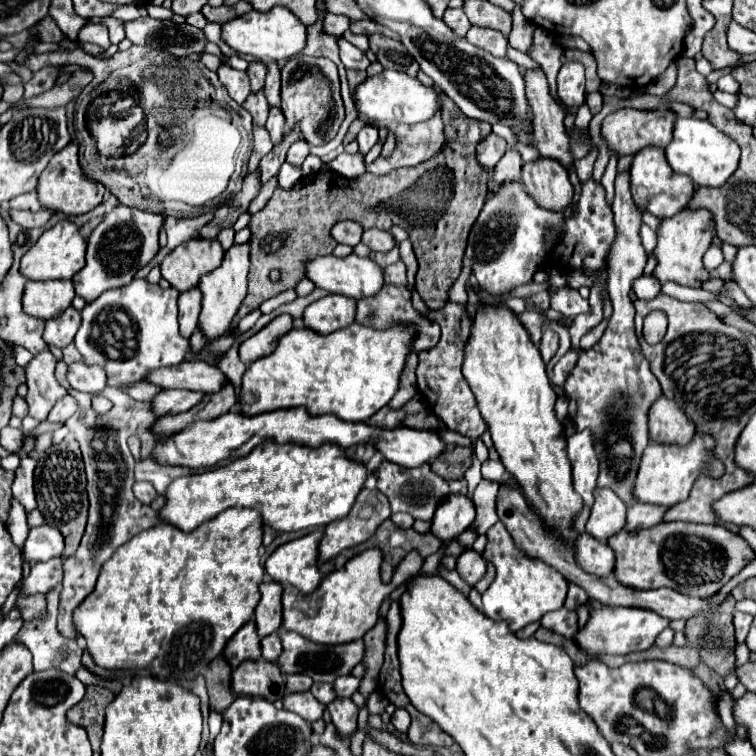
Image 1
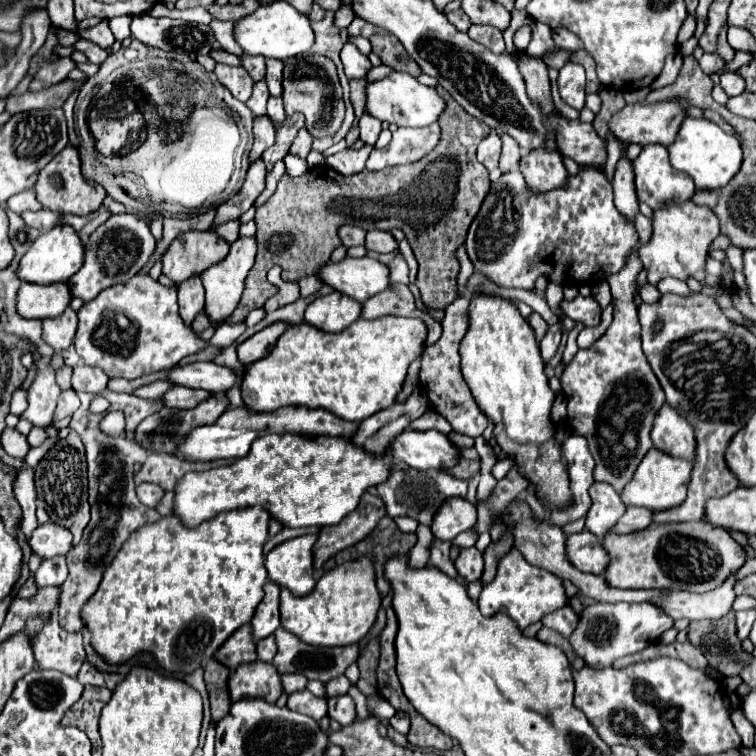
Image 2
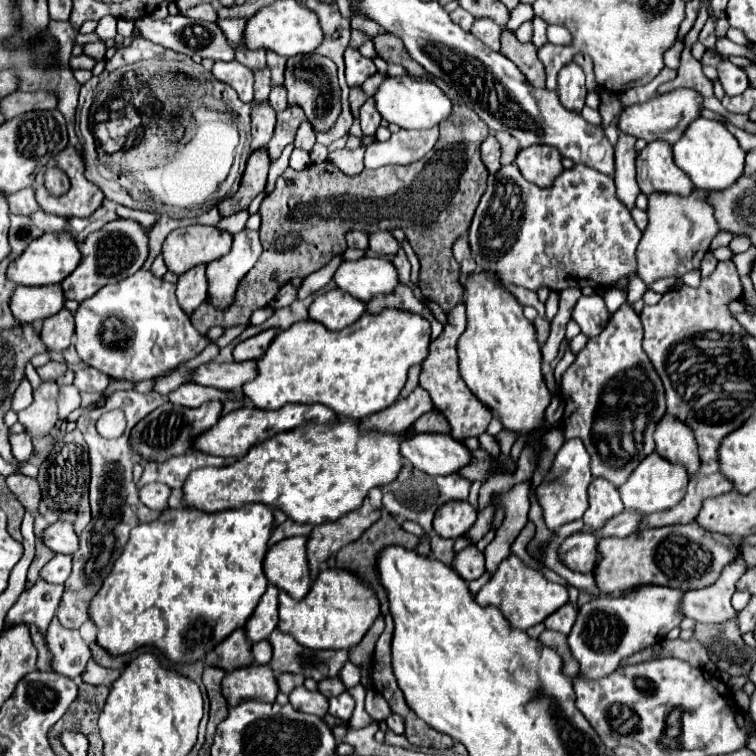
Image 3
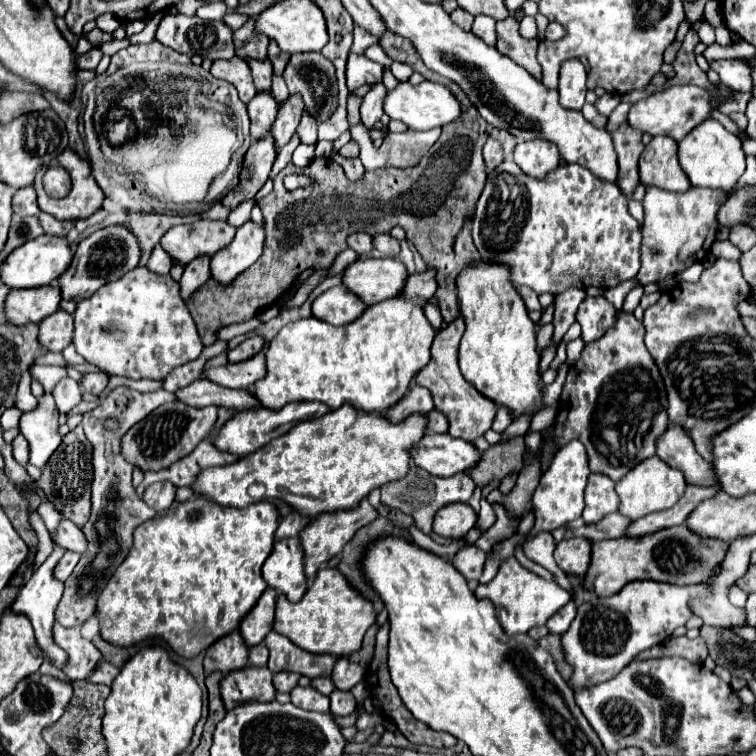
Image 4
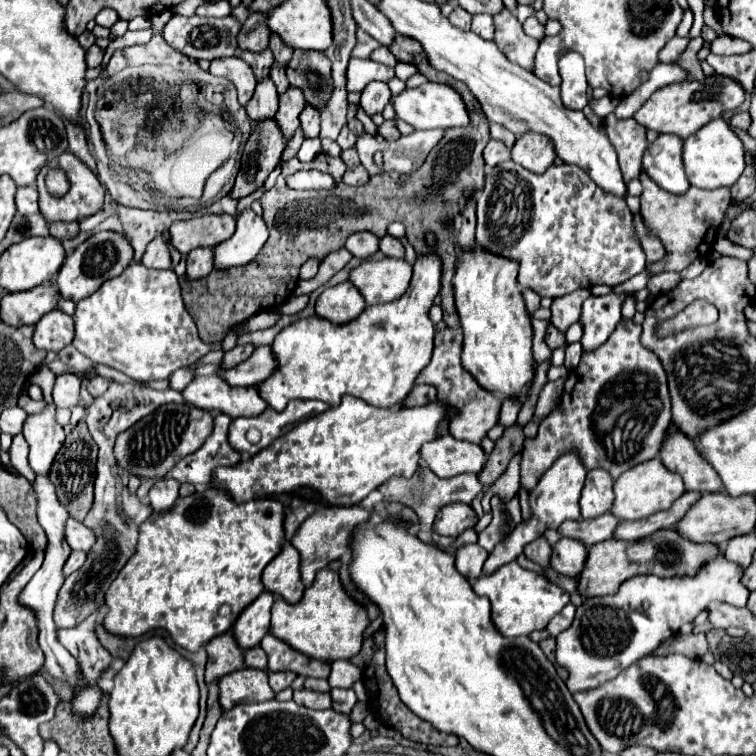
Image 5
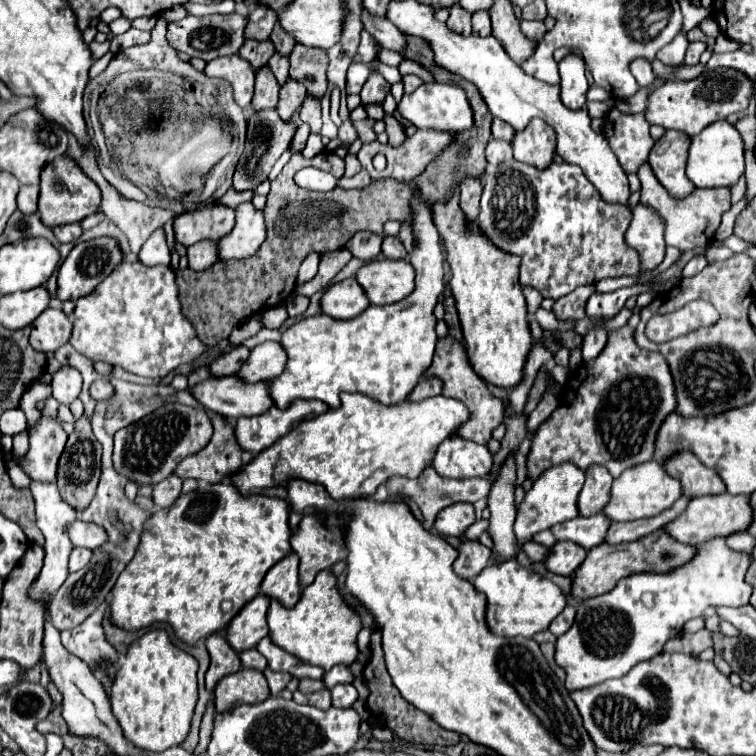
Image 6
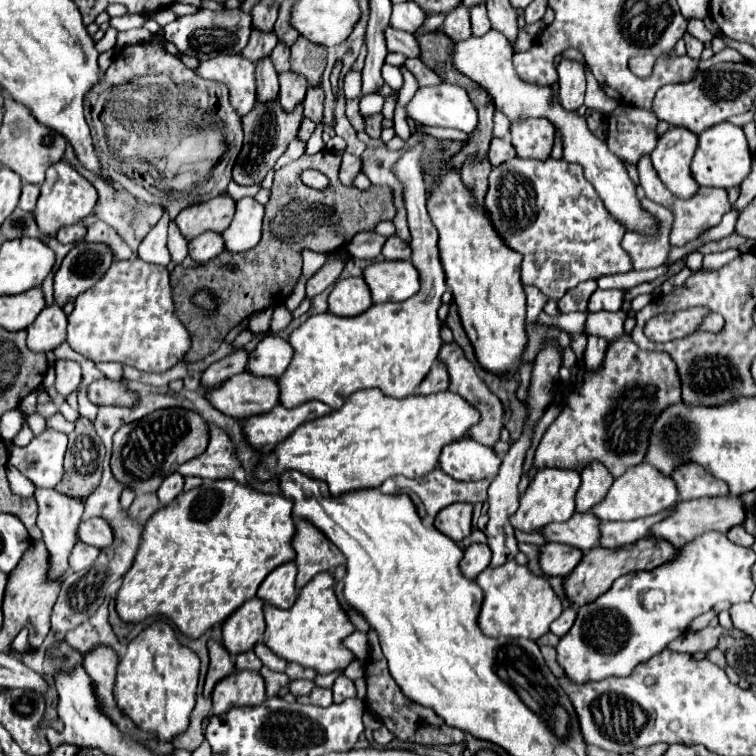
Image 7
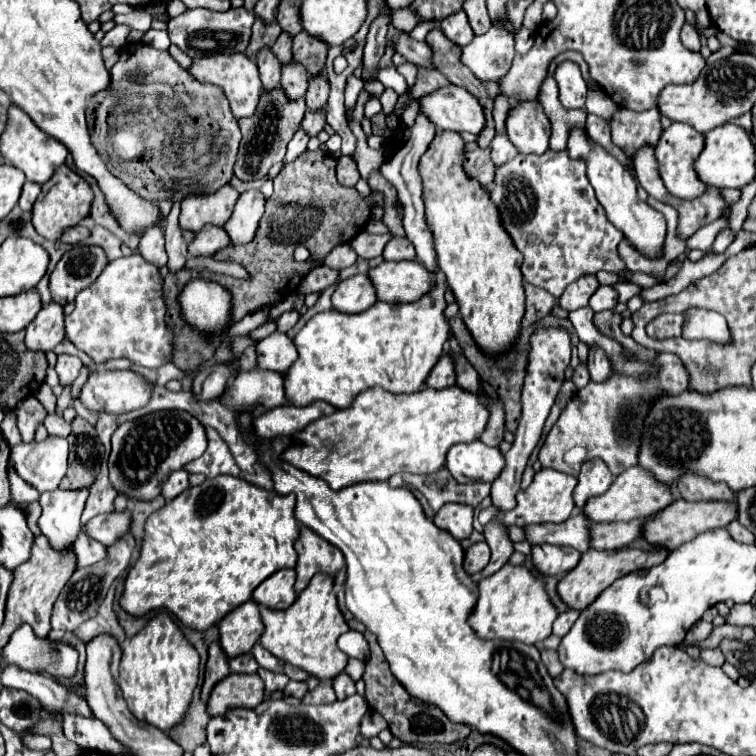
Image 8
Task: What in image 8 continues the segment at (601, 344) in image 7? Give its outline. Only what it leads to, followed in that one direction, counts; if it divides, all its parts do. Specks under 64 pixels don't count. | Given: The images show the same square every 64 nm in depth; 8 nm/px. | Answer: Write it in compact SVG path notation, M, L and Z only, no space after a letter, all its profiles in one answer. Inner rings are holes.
M598 346L590 348L590 354L588 354L588 372L590 372L590 378L594 382L604 382L604 378L608 378L610 362L608 362L606 352L602 348L598 348Z

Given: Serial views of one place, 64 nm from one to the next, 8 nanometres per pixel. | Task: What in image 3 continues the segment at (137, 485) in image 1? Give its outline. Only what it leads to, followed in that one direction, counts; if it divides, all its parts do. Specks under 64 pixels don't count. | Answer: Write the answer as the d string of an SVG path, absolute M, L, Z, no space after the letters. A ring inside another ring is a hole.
M146 484L140 488L140 500L152 508L152 510L166 510L168 504L168 496L170 496L170 488L164 484Z

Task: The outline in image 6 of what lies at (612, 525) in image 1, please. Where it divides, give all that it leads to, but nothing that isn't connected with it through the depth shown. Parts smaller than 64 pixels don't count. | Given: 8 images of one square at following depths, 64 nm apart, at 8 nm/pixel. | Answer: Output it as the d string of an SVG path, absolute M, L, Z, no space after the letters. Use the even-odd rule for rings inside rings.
M592 466L586 470L586 484L578 496L578 510L582 516L600 514L602 508L610 502L612 476L604 466Z

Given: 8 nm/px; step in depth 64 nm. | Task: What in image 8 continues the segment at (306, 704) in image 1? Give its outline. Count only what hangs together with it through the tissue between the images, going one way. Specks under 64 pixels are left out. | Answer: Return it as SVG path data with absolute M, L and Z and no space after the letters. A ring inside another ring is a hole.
M320 682L314 690L310 690L302 702L306 704L332 704L336 700L334 688L330 682Z

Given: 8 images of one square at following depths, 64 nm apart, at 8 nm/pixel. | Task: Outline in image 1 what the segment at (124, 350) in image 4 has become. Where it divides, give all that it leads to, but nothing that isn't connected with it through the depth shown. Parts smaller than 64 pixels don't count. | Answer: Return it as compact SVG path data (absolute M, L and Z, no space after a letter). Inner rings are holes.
M142 278L132 280L124 288L108 290L82 310L82 326L74 338L78 352L86 364L98 364L108 374L108 386L124 386L140 382L152 368L176 366L190 350L188 340L178 332L178 292L162 290Z

